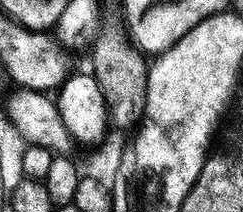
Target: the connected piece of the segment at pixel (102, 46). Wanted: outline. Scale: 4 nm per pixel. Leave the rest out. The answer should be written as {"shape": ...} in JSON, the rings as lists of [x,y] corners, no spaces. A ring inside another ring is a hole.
{"shape":[[[103,30],[94,40],[92,44],[92,52],[94,51],[92,74],[100,85],[100,93],[104,93],[109,122],[113,126],[115,123],[120,130],[126,131],[129,127],[137,128],[141,124],[142,116],[146,114],[148,59],[145,54],[131,45],[121,30],[119,31]]]}

